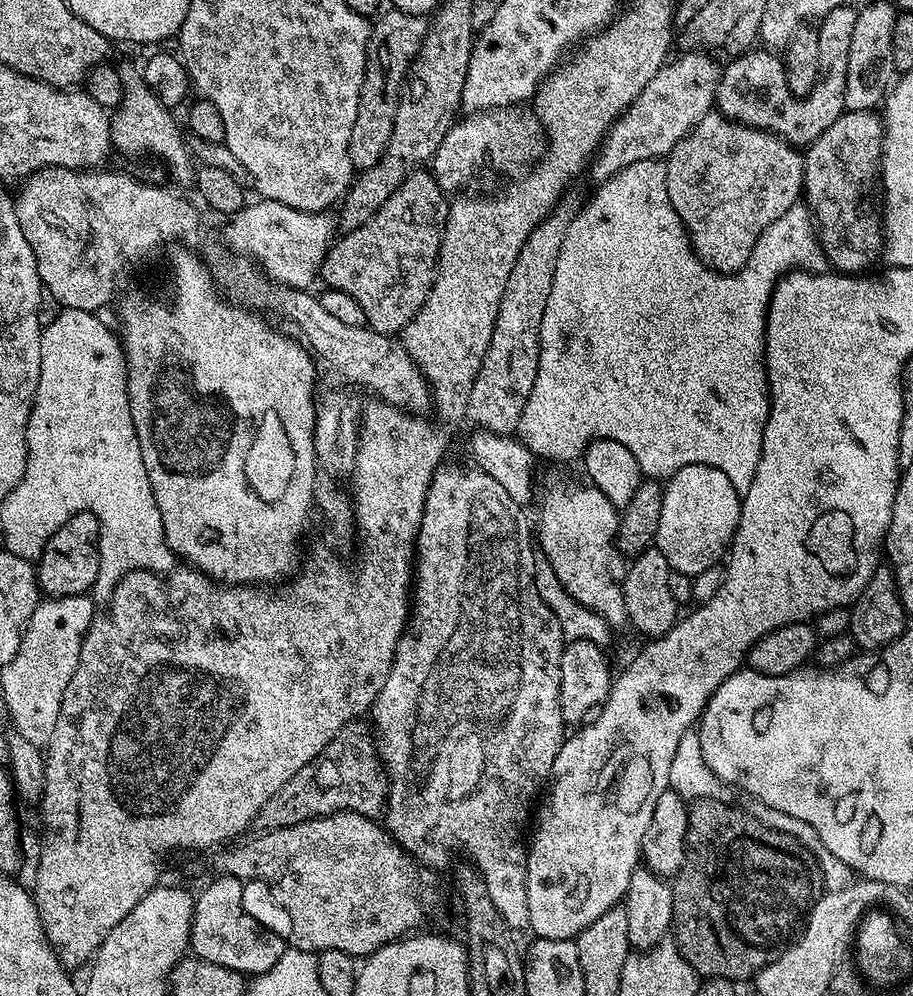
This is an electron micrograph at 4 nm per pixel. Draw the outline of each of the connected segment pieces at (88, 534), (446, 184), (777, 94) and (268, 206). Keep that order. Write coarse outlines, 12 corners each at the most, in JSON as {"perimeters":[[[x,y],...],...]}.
{"perimeters":[[[74,514],[35,561],[40,591],[82,596],[98,578],[100,527]],[[531,107],[457,119],[430,161],[456,194],[483,160],[532,166],[544,127]],[[856,8],[819,21],[820,76],[790,98],[775,51],[723,65],[715,107],[807,146],[846,110]],[[263,198],[227,221],[233,253],[307,289],[334,240],[329,213]]]}

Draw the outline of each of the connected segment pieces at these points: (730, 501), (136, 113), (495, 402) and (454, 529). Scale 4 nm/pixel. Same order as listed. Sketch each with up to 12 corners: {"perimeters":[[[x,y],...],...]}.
{"perimeters":[[[714,466],[667,477],[654,546],[693,577],[725,559],[741,493]],[[119,65],[124,93],[110,116],[117,153],[157,156],[178,183],[193,154],[141,69]],[[565,192],[510,270],[466,416],[519,429],[542,314],[582,200]],[[434,474],[370,709],[382,823],[528,928],[566,739],[525,509]]]}

